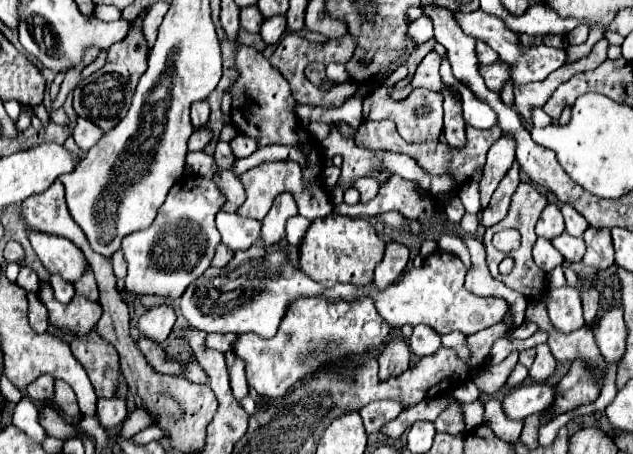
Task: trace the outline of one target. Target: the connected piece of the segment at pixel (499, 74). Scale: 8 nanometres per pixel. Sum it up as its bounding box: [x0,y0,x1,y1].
[481,62,509,90]

